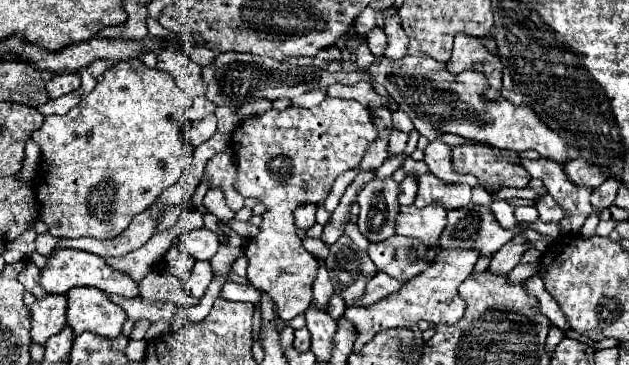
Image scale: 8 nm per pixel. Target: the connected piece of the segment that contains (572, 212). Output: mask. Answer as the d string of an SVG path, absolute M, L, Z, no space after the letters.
M523 160L521 164L533 178L543 180L549 194L565 210L565 218L561 220L561 234L579 234L583 222L593 212L587 188L577 188L577 184L569 184L569 178L565 176L561 164L553 164L553 160Z

